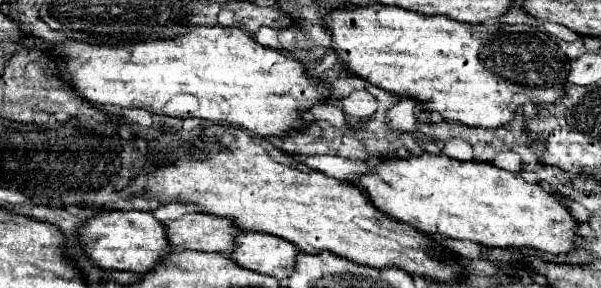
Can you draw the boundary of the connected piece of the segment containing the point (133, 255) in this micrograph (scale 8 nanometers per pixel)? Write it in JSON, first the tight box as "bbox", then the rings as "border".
{"bbox":[81,210,171,272],"border":[[[111,210],[93,216],[81,230],[81,246],[89,258],[107,270],[129,270],[129,272],[151,272],[171,252],[167,242],[165,226],[151,212],[139,210]]]}

